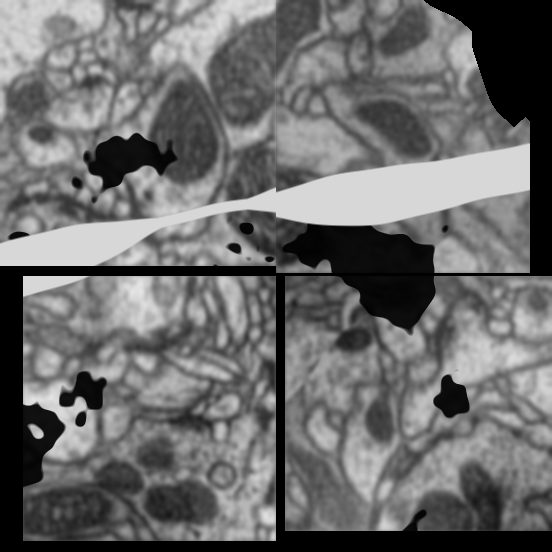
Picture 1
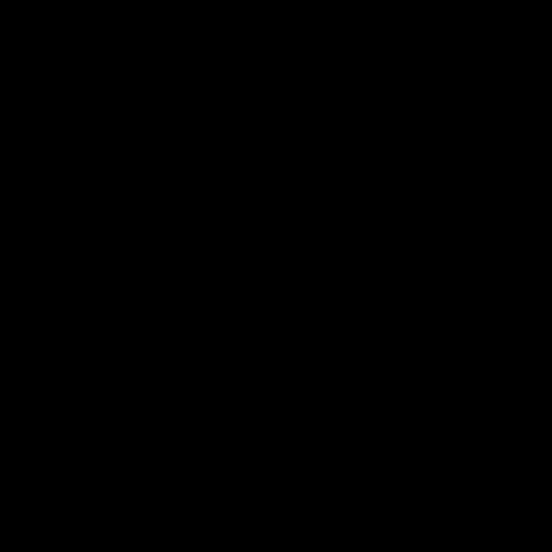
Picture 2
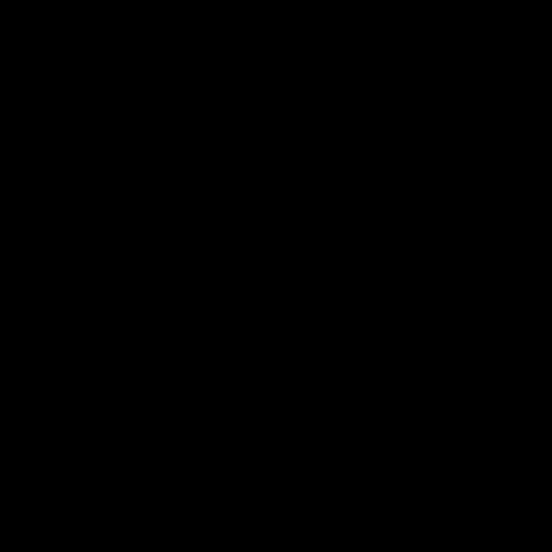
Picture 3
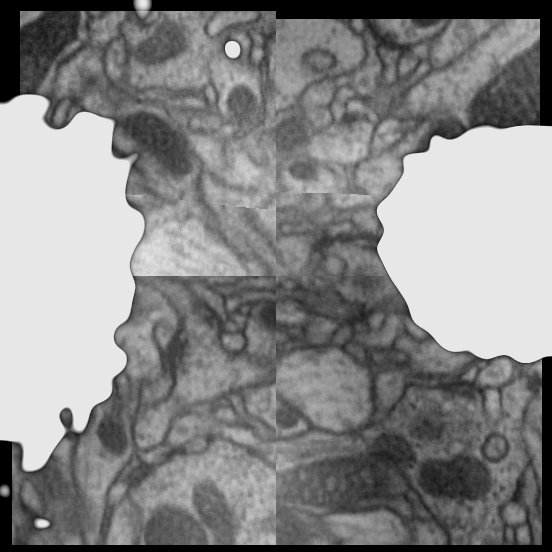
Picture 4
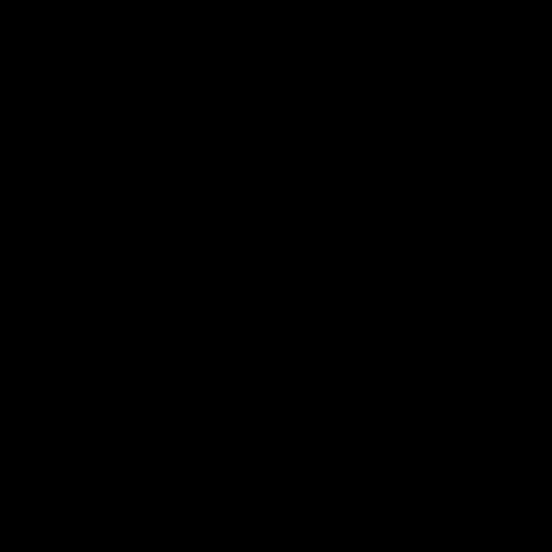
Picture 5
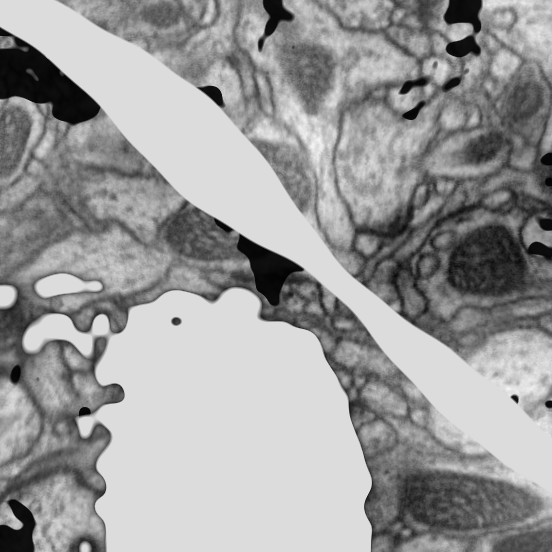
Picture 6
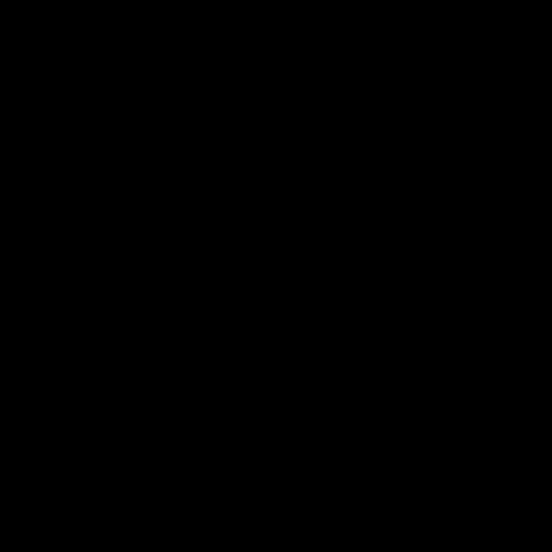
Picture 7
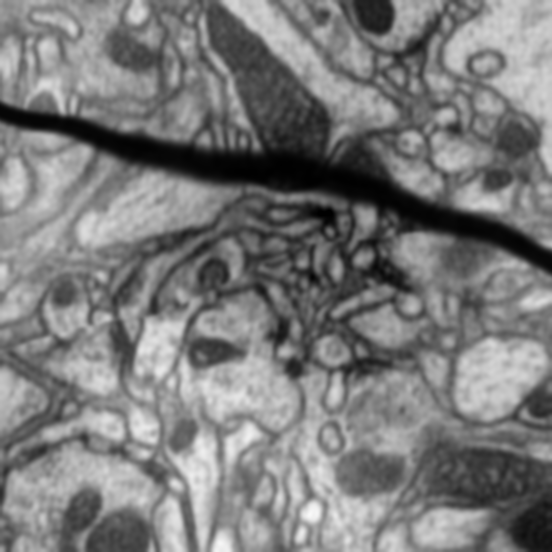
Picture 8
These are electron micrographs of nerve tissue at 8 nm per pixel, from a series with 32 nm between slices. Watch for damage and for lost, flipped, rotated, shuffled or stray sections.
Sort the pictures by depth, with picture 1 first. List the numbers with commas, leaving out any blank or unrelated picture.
1, 4, 8, 6

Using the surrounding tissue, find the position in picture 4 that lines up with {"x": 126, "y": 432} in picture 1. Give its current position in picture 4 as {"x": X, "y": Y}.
{"x": 398, "y": 400}

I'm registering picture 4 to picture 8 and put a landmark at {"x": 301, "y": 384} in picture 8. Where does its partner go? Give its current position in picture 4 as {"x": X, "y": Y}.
{"x": 526, "y": 397}

